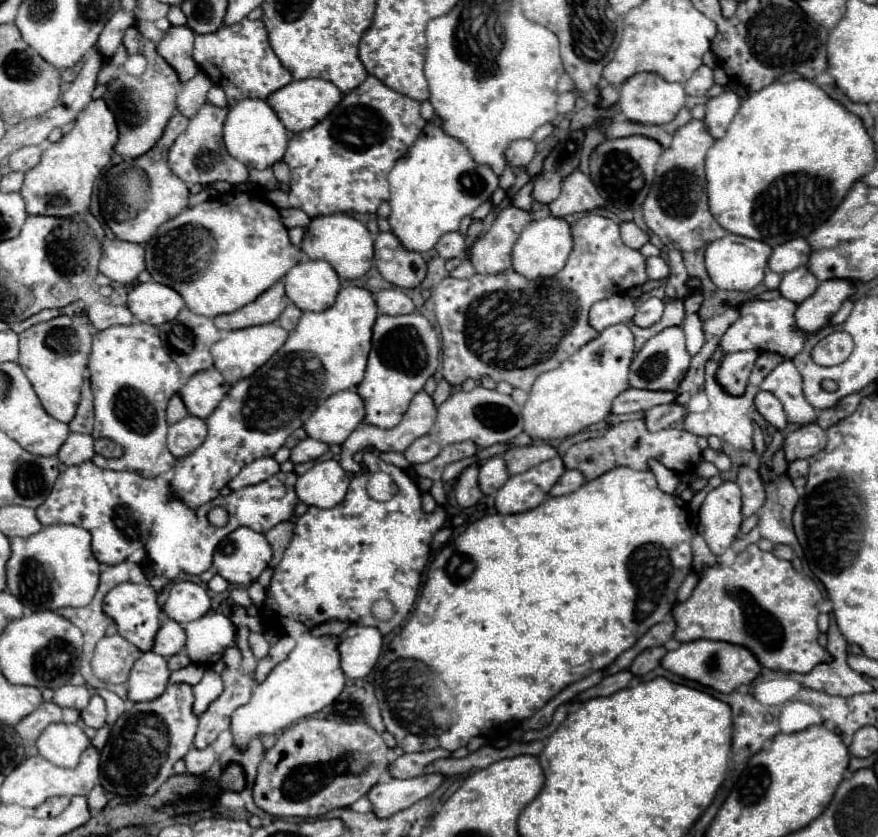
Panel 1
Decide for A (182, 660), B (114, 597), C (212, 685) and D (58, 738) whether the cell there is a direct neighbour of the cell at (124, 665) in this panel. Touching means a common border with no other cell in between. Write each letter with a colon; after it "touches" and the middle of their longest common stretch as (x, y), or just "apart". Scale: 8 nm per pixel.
A: apart
B: touches (130, 642)
C: apart
D: apart

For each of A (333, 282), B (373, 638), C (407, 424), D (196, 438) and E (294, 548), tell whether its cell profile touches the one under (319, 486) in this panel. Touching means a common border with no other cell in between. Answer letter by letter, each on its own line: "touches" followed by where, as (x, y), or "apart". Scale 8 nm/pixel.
A: apart
B: apart
C: touches (343, 468)
D: apart
E: touches (336, 504)

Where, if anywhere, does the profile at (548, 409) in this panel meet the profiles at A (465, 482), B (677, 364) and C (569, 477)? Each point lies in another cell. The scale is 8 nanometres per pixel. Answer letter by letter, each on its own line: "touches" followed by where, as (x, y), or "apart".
A: apart
B: touches (628, 369)
C: apart

